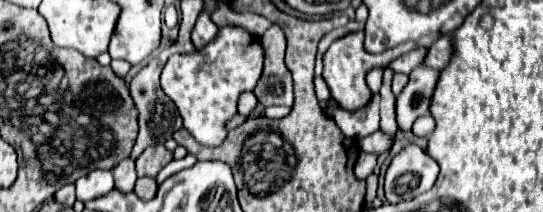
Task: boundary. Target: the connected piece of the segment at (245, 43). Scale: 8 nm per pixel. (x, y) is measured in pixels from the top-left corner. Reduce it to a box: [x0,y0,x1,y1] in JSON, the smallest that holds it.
[162,27,264,147]

